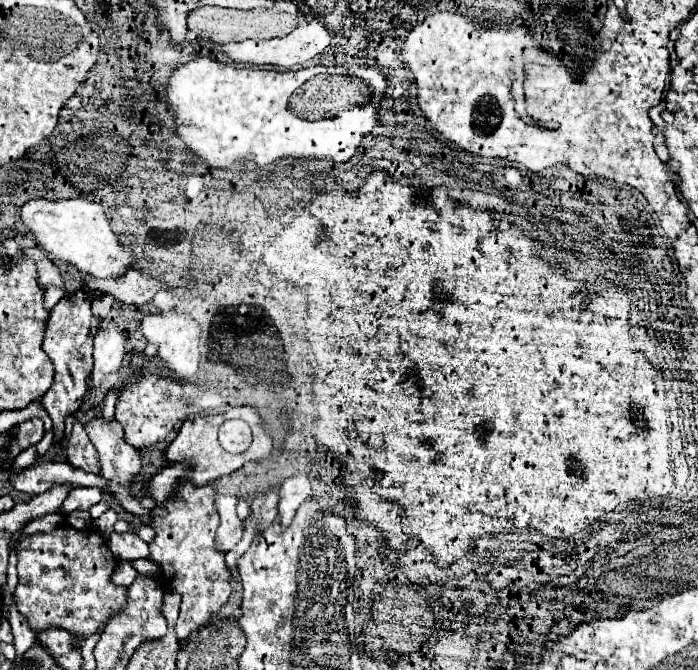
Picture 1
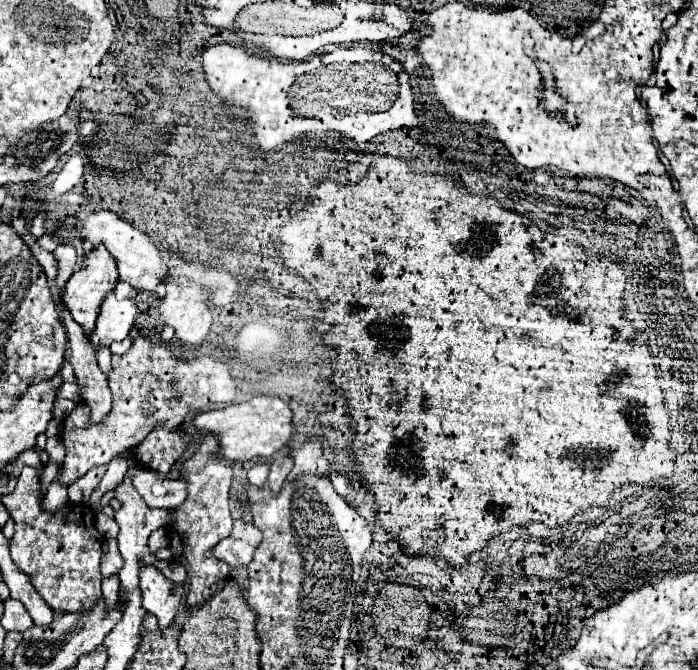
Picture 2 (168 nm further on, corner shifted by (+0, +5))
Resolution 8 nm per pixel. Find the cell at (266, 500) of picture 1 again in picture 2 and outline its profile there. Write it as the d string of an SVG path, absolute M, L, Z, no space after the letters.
M279 452L277 458L271 464L271 472L269 472L269 486L273 492L279 492L287 474L293 468L293 458L287 452Z

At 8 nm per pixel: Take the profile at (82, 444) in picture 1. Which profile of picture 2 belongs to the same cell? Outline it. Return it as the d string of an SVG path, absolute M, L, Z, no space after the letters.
M147 336L135 338L127 354L113 356L111 366L111 412L99 424L93 424L89 406L81 402L63 422L59 436L65 446L65 462L61 470L61 482L65 486L71 486L85 476L91 466L109 464L113 456L135 448L157 424L175 430L191 412L199 414L213 404L229 404L235 398L235 380L225 362L219 362L213 356L183 360L173 356L165 344L153 342Z

